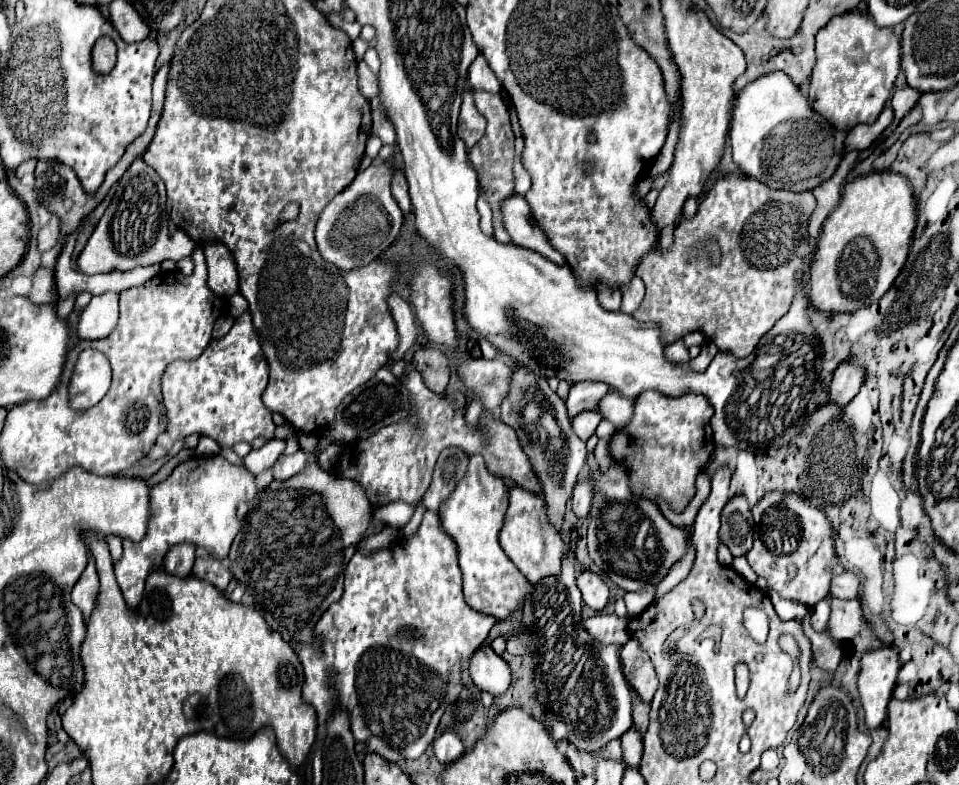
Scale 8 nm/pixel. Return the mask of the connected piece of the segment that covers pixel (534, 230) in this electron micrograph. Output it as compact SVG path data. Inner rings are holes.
M513 194L513 198L507 198L505 202L501 202L501 212L513 244L535 250L555 264L565 264L565 258L559 256L559 252L545 238L545 232L533 220L529 204L525 202L523 196Z

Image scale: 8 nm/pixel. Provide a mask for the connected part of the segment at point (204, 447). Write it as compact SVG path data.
M202 436L199 440L197 447L195 448L195 456L214 456L219 454L219 444L210 437Z

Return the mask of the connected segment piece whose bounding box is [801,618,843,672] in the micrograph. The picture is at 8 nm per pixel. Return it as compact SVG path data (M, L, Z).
M809 618L801 620L807 636L811 638L811 644L813 644L813 662L825 670L825 672L835 672L841 658L843 658L843 652L841 648L833 642L833 638L827 634L827 632L815 632L809 624Z

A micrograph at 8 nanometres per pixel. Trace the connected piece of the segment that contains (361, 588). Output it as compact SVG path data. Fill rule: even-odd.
M427 512L423 516L421 528L413 538L401 540L389 550L379 550L373 556L357 552L345 570L343 596L327 608L315 626L317 636L323 640L323 650L317 652L317 644L295 646L305 670L303 700L317 710L319 738L325 736L333 702L341 702L351 714L355 740L367 742L369 752L375 752L389 762L419 758L435 740L437 724L445 708L463 688L459 666L487 640L489 630L495 624L495 618L475 612L465 604L457 548L443 532L437 512Z

